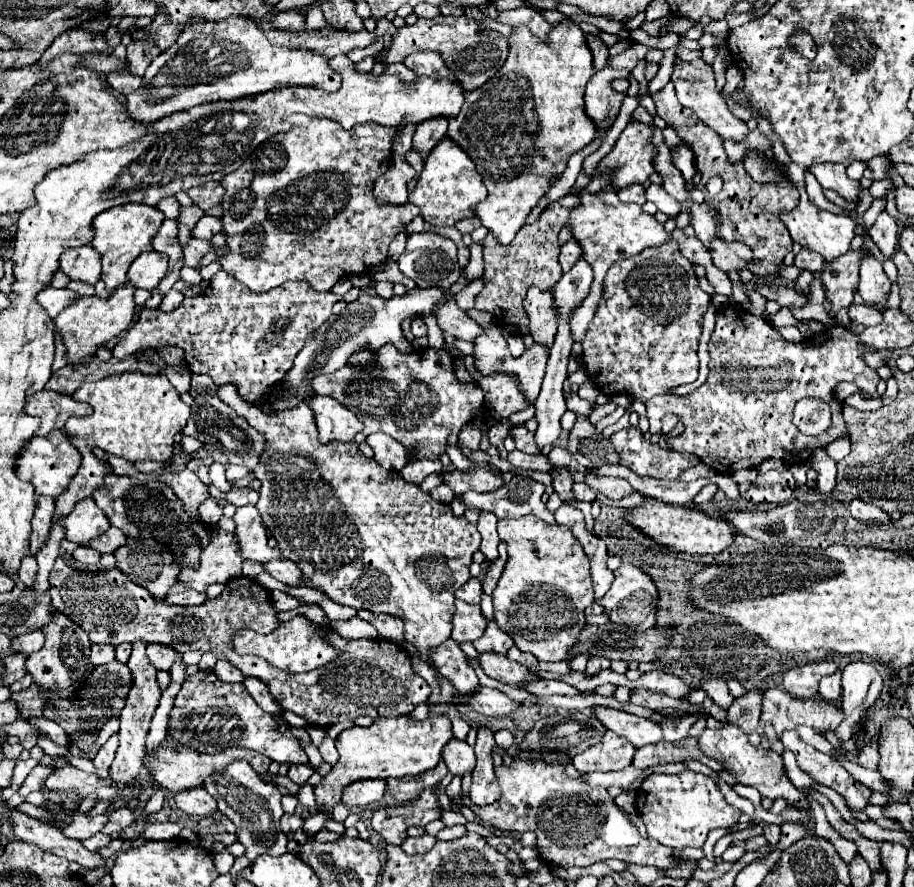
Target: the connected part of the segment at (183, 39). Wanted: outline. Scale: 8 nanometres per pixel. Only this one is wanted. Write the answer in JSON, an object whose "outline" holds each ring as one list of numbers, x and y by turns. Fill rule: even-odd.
{"outline":[[231,16,219,22,191,20,179,40,149,64,139,90,125,96,125,110,135,122,151,124,171,112,215,100,255,96,279,86,319,86,335,92,341,86,341,78,329,68,327,58,313,50,271,46,251,18]]}

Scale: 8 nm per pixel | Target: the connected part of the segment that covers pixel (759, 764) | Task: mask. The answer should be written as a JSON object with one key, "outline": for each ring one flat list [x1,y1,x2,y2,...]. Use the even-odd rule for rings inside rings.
{"outline":[[729,724,729,726,725,726,723,730,705,730,705,732,699,736,699,748,701,748,701,752,703,752,705,756,709,756,709,758,717,760,719,764,723,764,723,768,727,768,727,772,729,772,737,782,757,788,763,798,771,798,771,800,783,798,789,806,793,806,793,808,797,808,797,810,803,810,803,812,811,812,807,796,805,796,799,788,795,788,785,774,781,774,781,776,775,776,775,774,773,774,773,766,771,766,771,764,777,764,777,766,783,766,783,764,781,764,781,762,771,762,771,760,767,760,767,756,781,756,781,754,777,754,777,752,773,752,773,750,765,750,765,748,761,748,761,746,759,746,759,748,753,746,753,744,747,740,747,736,745,736,745,732,743,732,741,728]]}

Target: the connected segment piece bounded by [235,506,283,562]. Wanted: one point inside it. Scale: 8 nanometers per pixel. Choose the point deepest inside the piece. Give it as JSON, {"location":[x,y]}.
{"location":[250,530]}

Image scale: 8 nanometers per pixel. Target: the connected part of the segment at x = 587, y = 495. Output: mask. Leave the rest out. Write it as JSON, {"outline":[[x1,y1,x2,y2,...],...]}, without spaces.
{"outline":[[575,482,573,493,580,502,593,502,593,498,595,498,595,492,585,482]]}

